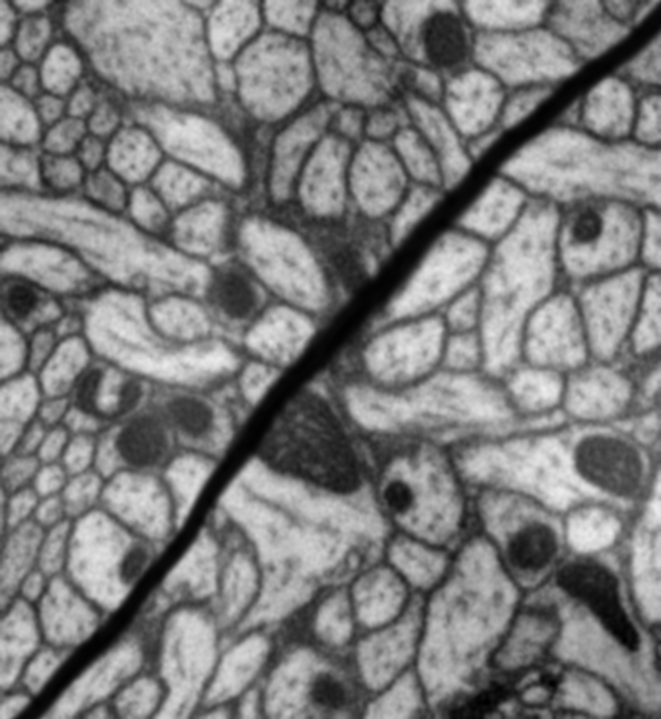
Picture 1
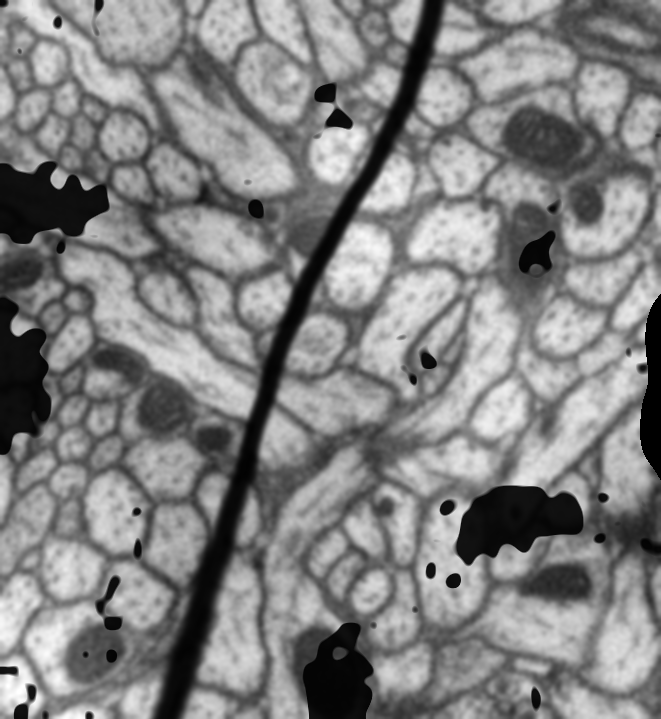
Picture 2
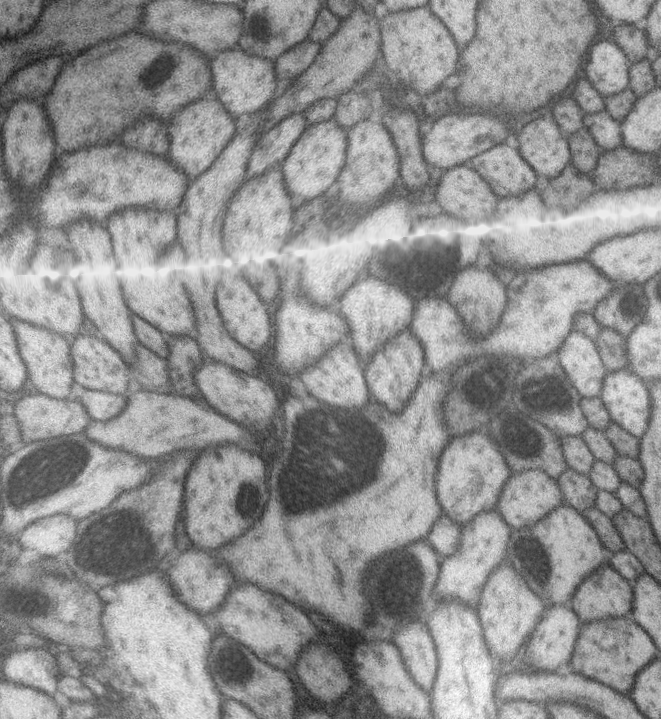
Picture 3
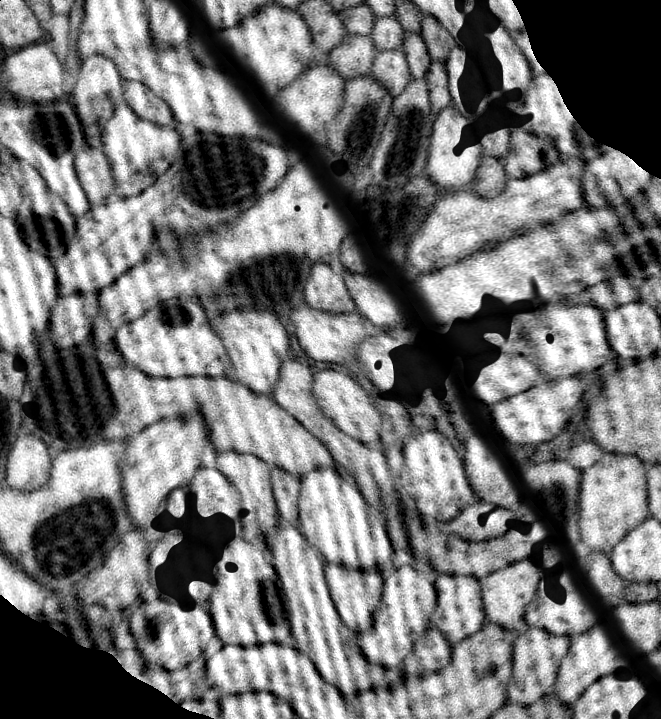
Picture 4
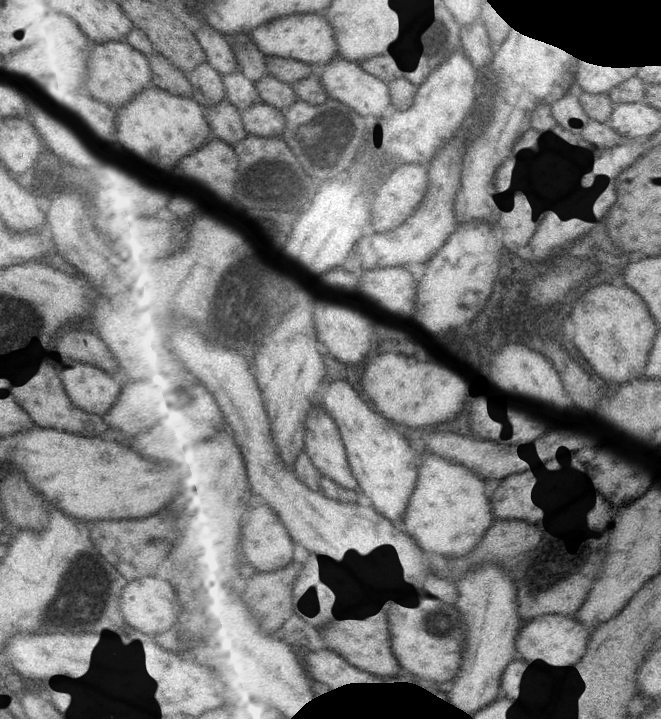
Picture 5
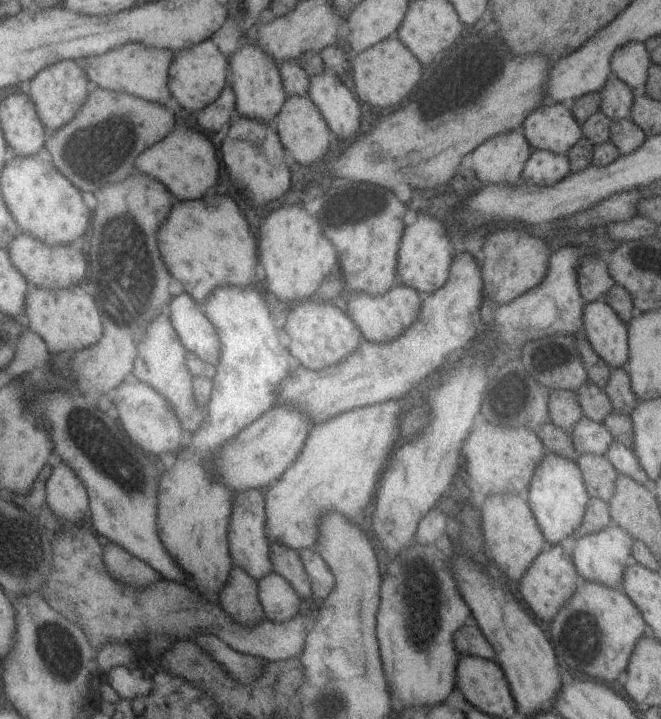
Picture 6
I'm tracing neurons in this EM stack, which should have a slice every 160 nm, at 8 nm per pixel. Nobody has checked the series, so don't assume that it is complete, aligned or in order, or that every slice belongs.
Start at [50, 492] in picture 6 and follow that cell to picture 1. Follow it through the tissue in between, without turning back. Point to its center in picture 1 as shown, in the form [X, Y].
[592, 529]

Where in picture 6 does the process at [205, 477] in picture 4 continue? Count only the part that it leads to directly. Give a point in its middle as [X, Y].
[66, 320]

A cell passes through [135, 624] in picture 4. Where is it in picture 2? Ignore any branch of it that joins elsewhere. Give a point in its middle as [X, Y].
[643, 300]

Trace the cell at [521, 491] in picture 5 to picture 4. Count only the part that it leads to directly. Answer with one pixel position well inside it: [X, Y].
[456, 614]

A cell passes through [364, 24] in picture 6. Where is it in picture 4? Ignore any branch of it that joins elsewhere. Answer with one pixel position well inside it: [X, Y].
[645, 552]

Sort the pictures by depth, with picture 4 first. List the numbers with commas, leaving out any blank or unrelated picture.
4, 3, 1, 5, 2, 6

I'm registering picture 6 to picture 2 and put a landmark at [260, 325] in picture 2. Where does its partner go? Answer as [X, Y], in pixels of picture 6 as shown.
[419, 302]

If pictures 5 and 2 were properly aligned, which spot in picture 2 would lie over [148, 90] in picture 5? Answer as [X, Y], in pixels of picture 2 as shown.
[78, 549]

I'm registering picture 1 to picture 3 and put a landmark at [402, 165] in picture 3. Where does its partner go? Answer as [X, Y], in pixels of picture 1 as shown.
[289, 202]

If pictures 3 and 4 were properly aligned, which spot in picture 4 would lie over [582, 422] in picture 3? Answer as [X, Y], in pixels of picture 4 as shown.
[424, 106]

